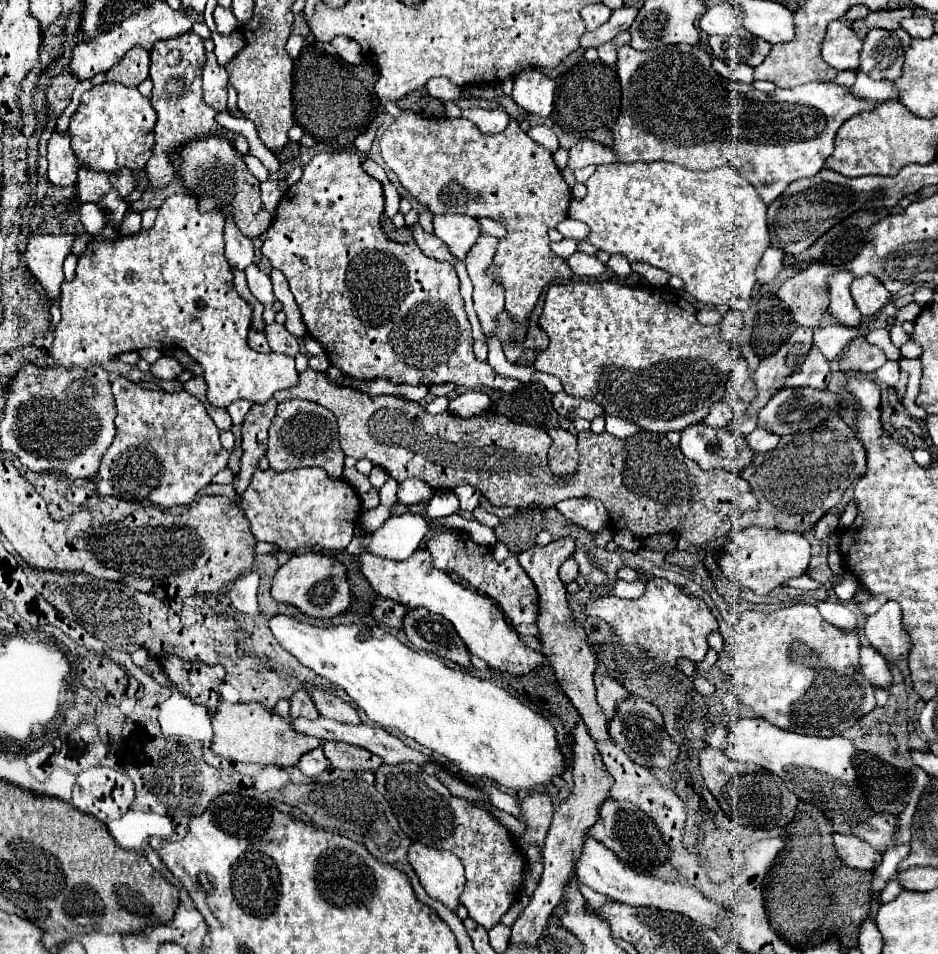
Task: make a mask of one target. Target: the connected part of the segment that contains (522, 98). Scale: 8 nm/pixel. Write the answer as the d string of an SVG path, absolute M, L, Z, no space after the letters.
M536 68L522 70L514 78L514 92L512 98L528 112L548 118L554 108L554 94L556 94L556 82L550 80L546 74L542 74Z

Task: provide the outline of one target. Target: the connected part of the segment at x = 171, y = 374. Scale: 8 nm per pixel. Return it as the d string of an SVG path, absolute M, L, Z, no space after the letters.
M162 356L160 360L156 360L156 362L150 366L150 372L152 372L154 376L162 378L162 380L174 380L174 378L178 378L178 376L184 372L184 366L182 366L178 360L170 358L170 356Z

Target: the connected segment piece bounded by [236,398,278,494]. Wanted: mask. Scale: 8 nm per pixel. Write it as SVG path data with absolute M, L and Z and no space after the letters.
M272 398L264 404L252 404L250 414L246 414L242 422L242 466L236 476L236 492L242 494L246 486L252 480L254 470L258 470L258 460L266 452L266 438L268 438L268 428L276 412L276 404Z

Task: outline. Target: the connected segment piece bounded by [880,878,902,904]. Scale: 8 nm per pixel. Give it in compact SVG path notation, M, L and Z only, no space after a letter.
M894 878L894 880L890 880L890 882L886 884L886 888L882 890L882 894L880 894L880 902L882 902L882 904L884 904L884 902L890 902L890 900L894 900L900 892L902 892L902 886L900 886L898 878Z

